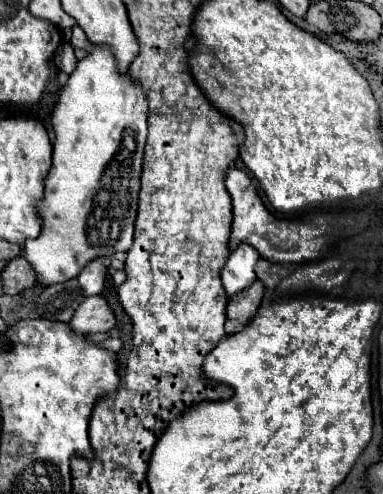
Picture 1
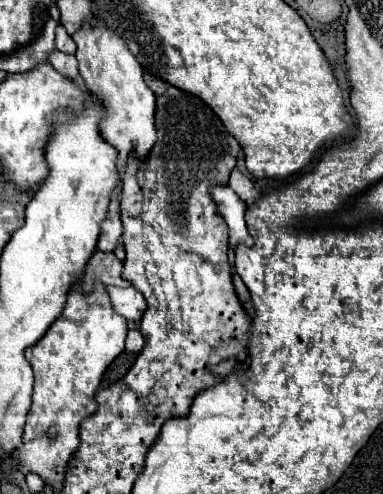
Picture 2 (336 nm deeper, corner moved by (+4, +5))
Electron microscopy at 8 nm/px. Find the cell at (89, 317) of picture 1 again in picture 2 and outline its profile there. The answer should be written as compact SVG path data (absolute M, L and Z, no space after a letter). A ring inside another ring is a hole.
M106 287L112 307L116 313L120 313L122 317L126 317L128 321L140 321L140 317L144 315L146 309L146 301L142 297L142 293L134 287Z

